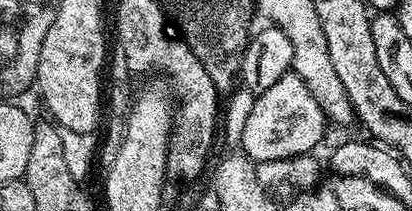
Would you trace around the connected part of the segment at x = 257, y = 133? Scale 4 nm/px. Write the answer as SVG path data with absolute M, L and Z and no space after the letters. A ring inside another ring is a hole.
M287 73L252 100L253 107L241 126L240 149L254 162L279 161L316 151L325 134L327 119L300 76Z

